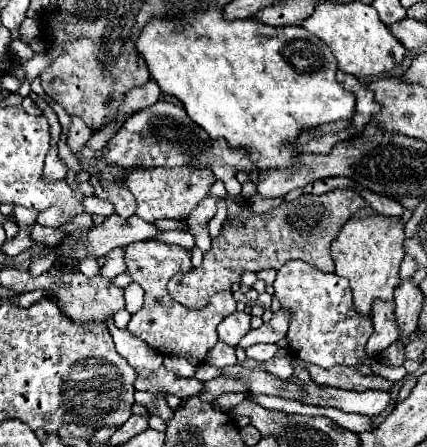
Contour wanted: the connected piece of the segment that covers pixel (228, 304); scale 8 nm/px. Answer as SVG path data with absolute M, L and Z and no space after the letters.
M144 240L144 242L132 242L126 246L126 274L138 282L144 288L144 306L136 314L132 314L126 330L146 342L150 348L154 348L158 354L164 356L184 356L194 366L200 366L204 362L204 356L208 350L218 342L216 326L230 314L236 312L236 300L232 298L232 292L220 292L210 298L210 304L202 310L190 310L176 300L166 290L168 280L176 272L190 272L190 254L182 246L164 244L158 240Z

